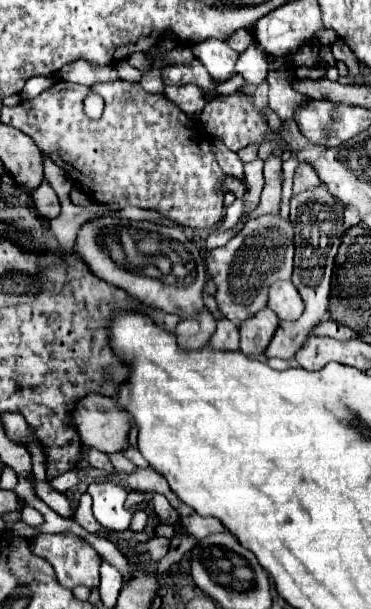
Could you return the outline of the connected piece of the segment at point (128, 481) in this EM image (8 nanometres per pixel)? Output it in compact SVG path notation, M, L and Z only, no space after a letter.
M146 468L146 470L138 470L134 474L118 474L114 472L114 476L108 476L108 478L100 478L98 482L106 482L106 480L118 480L118 484L130 488L130 490L138 490L138 492L144 492L144 494L150 494L150 492L158 492L158 494L164 494L168 498L168 502L178 510L180 516L188 516L192 514L194 510L188 508L168 486L166 478L162 474L158 474L154 468Z

